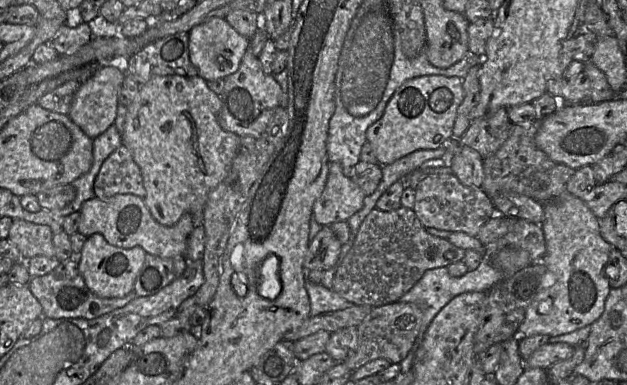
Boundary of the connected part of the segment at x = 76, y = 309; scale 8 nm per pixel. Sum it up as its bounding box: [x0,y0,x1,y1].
[28,257,138,319]

